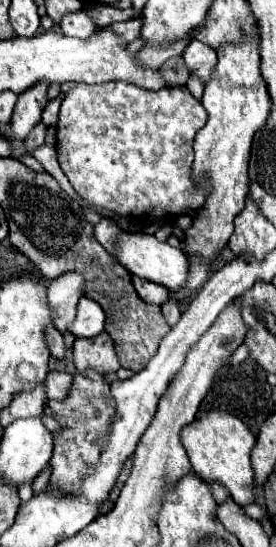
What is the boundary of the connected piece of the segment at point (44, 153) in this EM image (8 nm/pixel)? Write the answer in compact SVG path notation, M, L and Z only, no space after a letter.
M41 145L41 147L37 147L35 151L33 151L33 157L45 167L45 171L49 173L49 175L53 175L57 181L59 181L59 185L63 187L63 191L67 191L67 195L69 197L73 197L75 201L79 201L83 207L89 207L75 191L73 191L73 187L69 185L69 181L67 181L67 177L65 177L65 173L61 171L61 167L59 167L59 161L57 161L57 151L55 151L55 147L53 145Z

